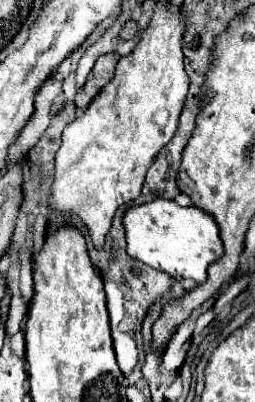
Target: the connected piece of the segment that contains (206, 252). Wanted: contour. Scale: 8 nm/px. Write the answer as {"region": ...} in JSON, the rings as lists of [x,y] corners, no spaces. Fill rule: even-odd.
{"region":[[[172,199],[132,205],[124,213],[122,223],[126,223],[128,255],[172,277],[190,277],[196,283],[204,283],[208,265],[218,261],[224,251],[218,225],[212,217],[198,207],[180,207]]]}

